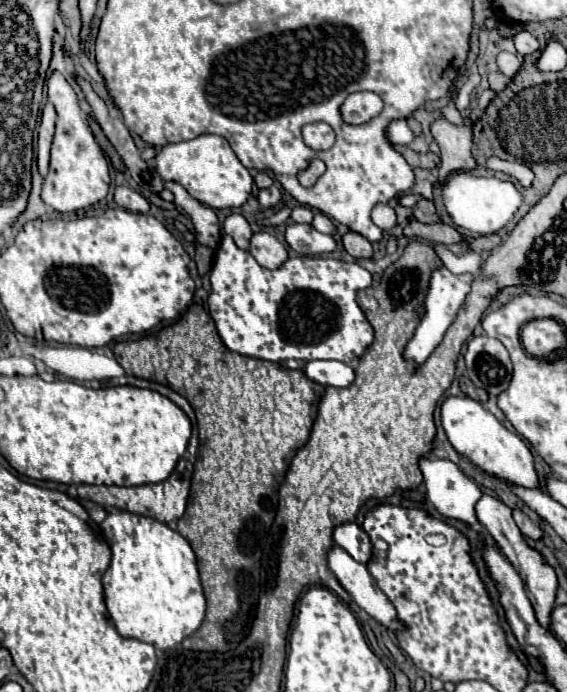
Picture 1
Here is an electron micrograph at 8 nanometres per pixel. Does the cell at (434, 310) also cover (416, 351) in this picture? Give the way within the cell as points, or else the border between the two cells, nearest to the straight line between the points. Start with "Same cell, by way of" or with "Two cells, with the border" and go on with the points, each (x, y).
Same cell, by way of (421, 353)

